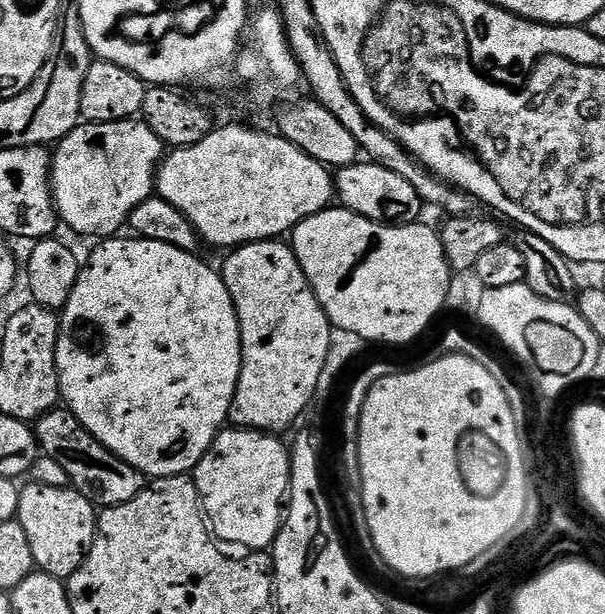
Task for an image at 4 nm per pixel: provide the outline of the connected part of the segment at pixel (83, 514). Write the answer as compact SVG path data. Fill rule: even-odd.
M34 481L21 490L21 505L17 516L21 529L29 537L33 561L44 575L66 581L81 566L97 534L97 508L80 491L71 487L41 485Z

